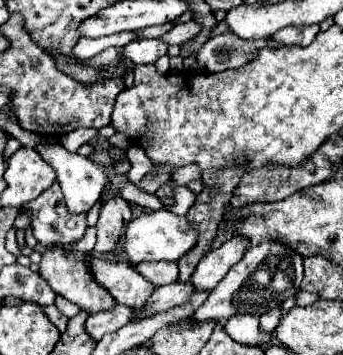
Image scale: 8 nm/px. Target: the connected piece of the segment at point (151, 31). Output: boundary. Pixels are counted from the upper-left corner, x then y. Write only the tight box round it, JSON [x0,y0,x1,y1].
[139,22,173,38]

